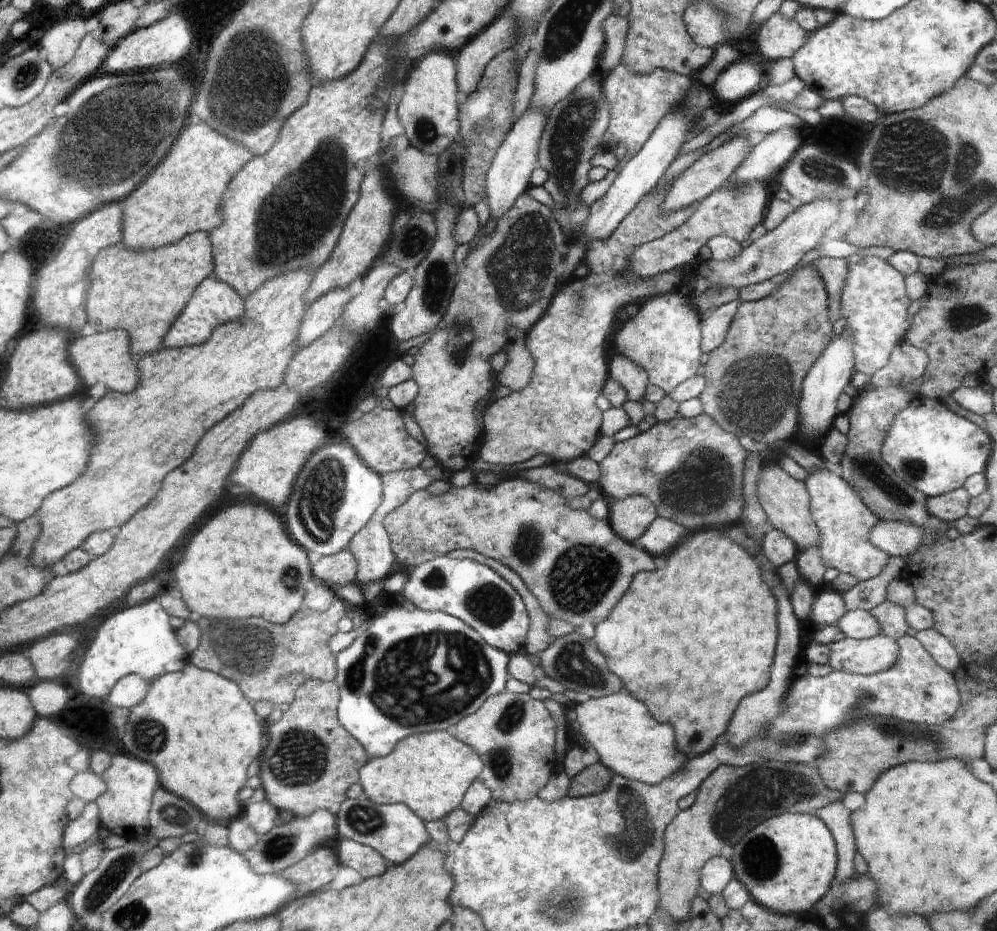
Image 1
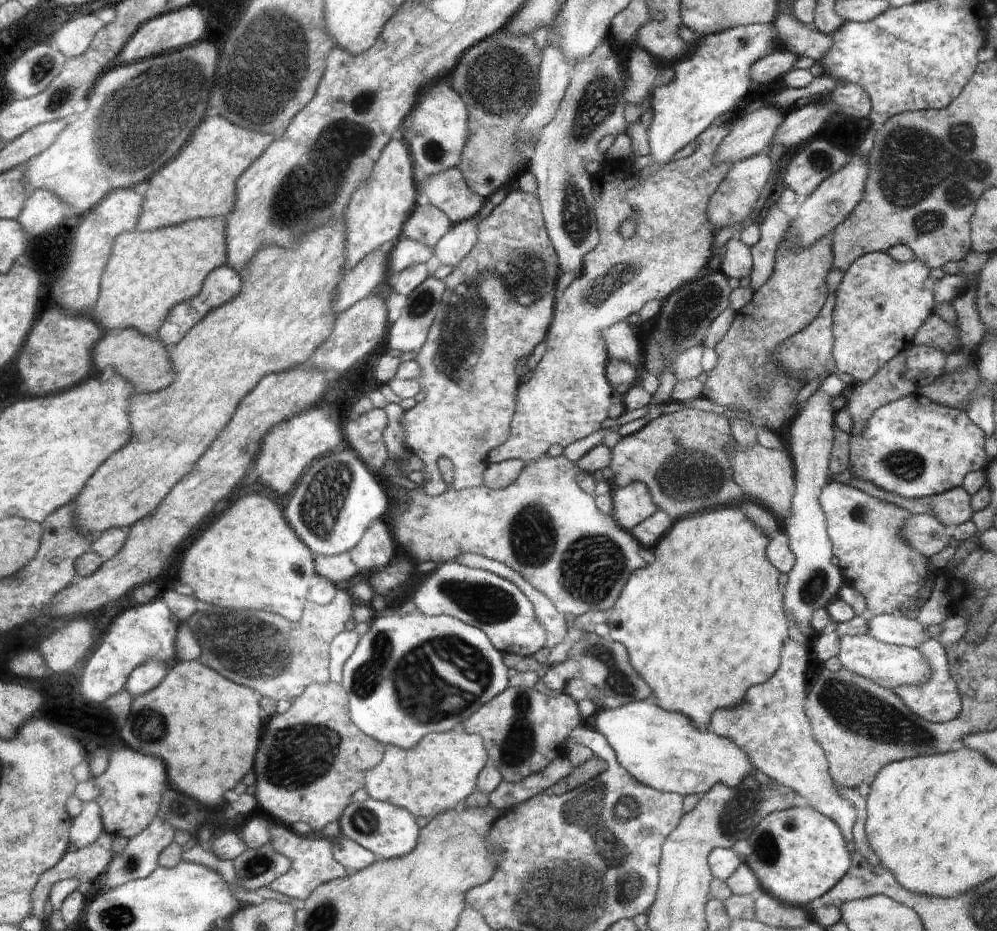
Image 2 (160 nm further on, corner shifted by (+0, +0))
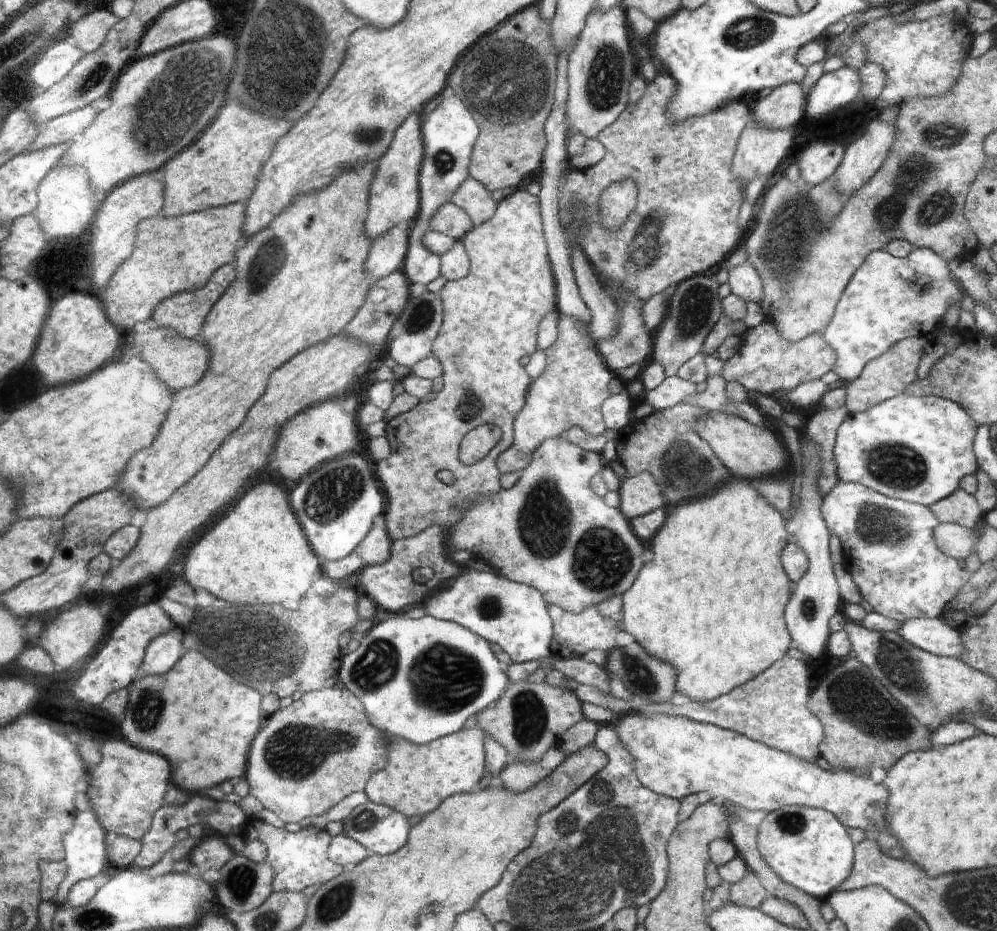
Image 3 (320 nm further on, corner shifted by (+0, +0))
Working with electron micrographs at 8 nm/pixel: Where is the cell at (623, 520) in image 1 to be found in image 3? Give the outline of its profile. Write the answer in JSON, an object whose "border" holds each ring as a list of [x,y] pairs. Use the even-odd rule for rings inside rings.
{"border":[[[644,472],[634,477],[626,477],[619,487],[619,510],[628,519],[643,517],[654,510],[662,509],[666,496],[660,491],[652,474]]]}

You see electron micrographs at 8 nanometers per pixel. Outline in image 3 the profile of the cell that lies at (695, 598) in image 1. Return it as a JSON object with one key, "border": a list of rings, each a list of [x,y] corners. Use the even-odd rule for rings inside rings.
{"border":[[[732,478],[716,494],[676,506],[667,522],[668,526],[660,530],[660,538],[650,542],[656,558],[644,566],[640,582],[628,594],[622,594],[621,625],[652,656],[680,668],[678,688],[698,704],[706,704],[766,671],[790,648],[792,640],[784,624],[790,580],[780,562],[790,532],[786,532],[784,516],[744,478]]]}

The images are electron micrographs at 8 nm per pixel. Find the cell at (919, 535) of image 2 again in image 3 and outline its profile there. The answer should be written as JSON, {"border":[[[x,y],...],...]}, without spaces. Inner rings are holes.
{"border":[[[940,522],[934,531],[935,542],[947,555],[958,558],[976,556],[978,534],[973,529],[964,528],[955,523]]]}

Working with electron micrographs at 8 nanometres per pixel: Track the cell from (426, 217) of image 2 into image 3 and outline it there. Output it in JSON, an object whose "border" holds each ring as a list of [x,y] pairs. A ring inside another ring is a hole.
{"border":[[[451,202],[442,204],[438,212],[430,218],[430,230],[461,240],[473,224],[462,208]]]}

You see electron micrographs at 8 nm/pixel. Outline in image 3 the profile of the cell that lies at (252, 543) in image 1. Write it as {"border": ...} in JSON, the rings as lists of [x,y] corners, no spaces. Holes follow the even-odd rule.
{"border":[[[268,482],[256,484],[240,498],[236,508],[198,542],[186,566],[188,580],[218,598],[236,604],[282,604],[288,610],[298,608],[318,570],[320,562],[290,510],[288,494]]]}

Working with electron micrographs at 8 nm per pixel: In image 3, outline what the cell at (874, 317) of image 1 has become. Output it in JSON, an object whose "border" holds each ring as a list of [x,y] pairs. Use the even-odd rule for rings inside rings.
{"border":[[[917,248],[906,258],[895,257],[882,249],[873,252],[856,270],[850,285],[844,290],[834,308],[830,324],[823,332],[824,340],[832,346],[836,354],[832,371],[842,380],[855,381],[868,364],[888,353],[896,342],[906,341],[908,336],[927,337],[934,328],[940,327],[940,320],[948,312],[948,308],[960,304],[960,298],[964,296],[955,276],[951,274],[950,267],[928,248]]]}

